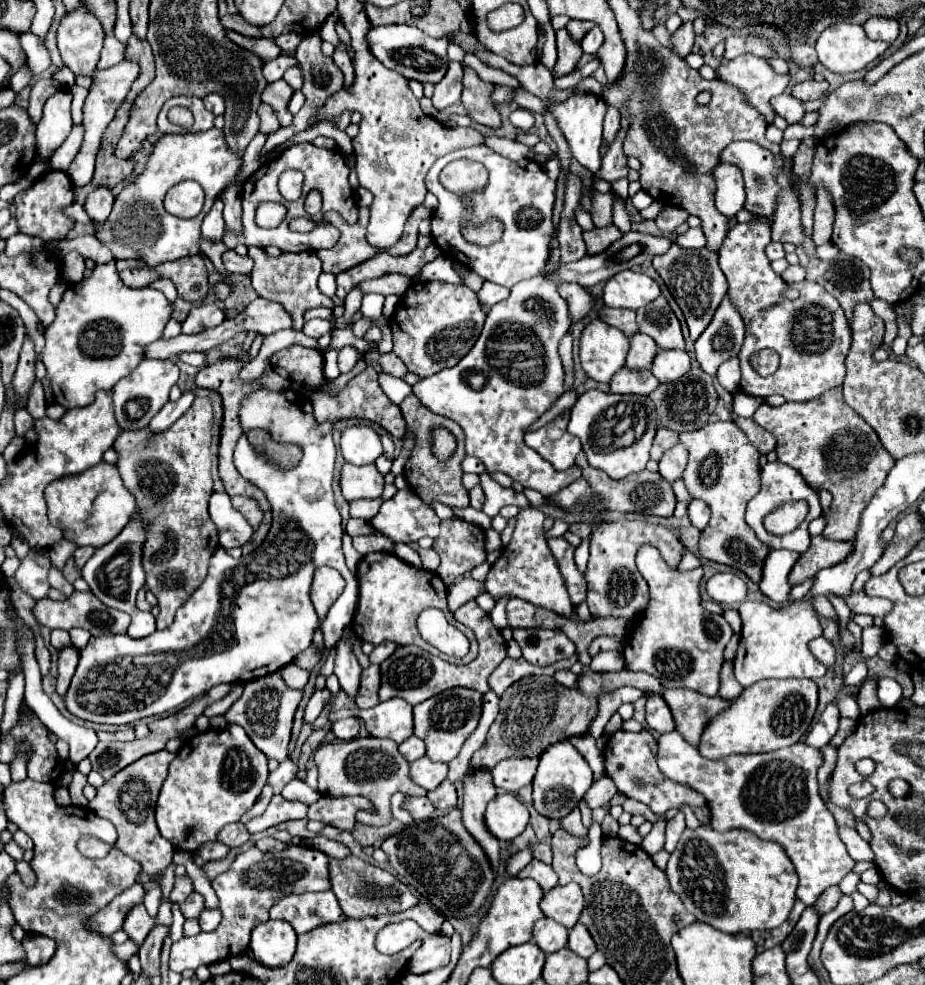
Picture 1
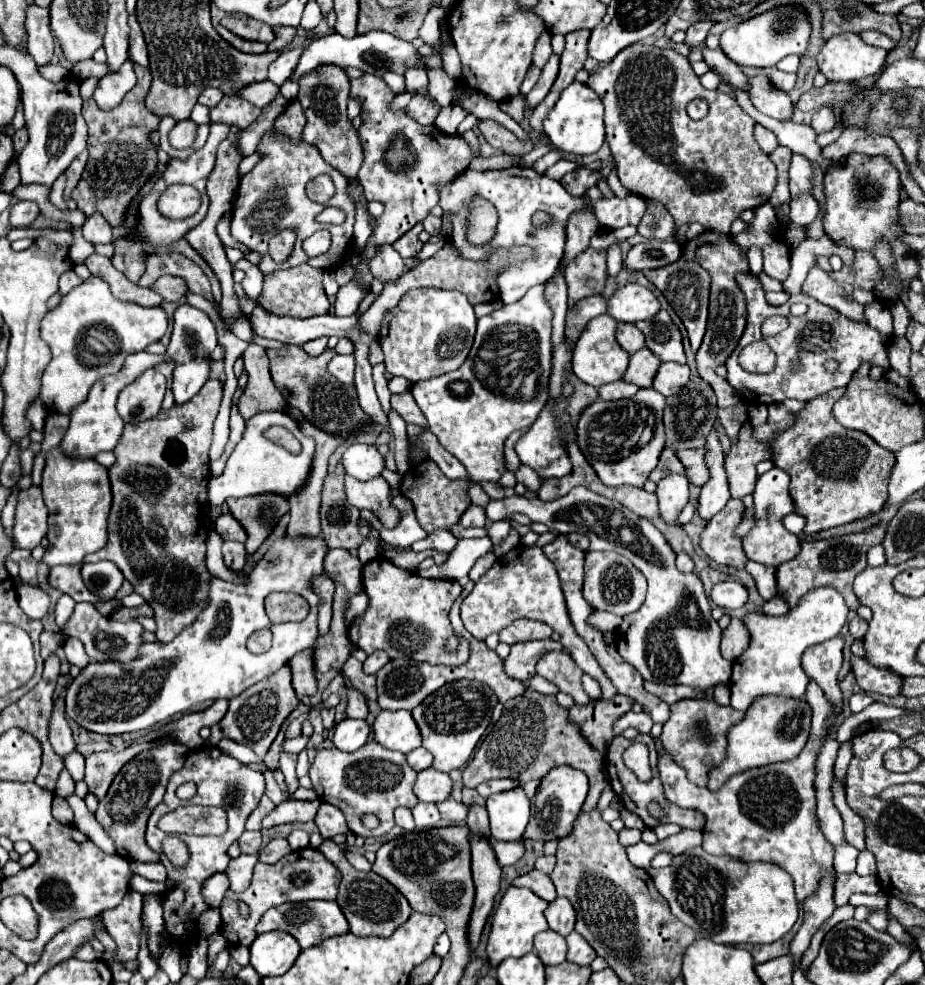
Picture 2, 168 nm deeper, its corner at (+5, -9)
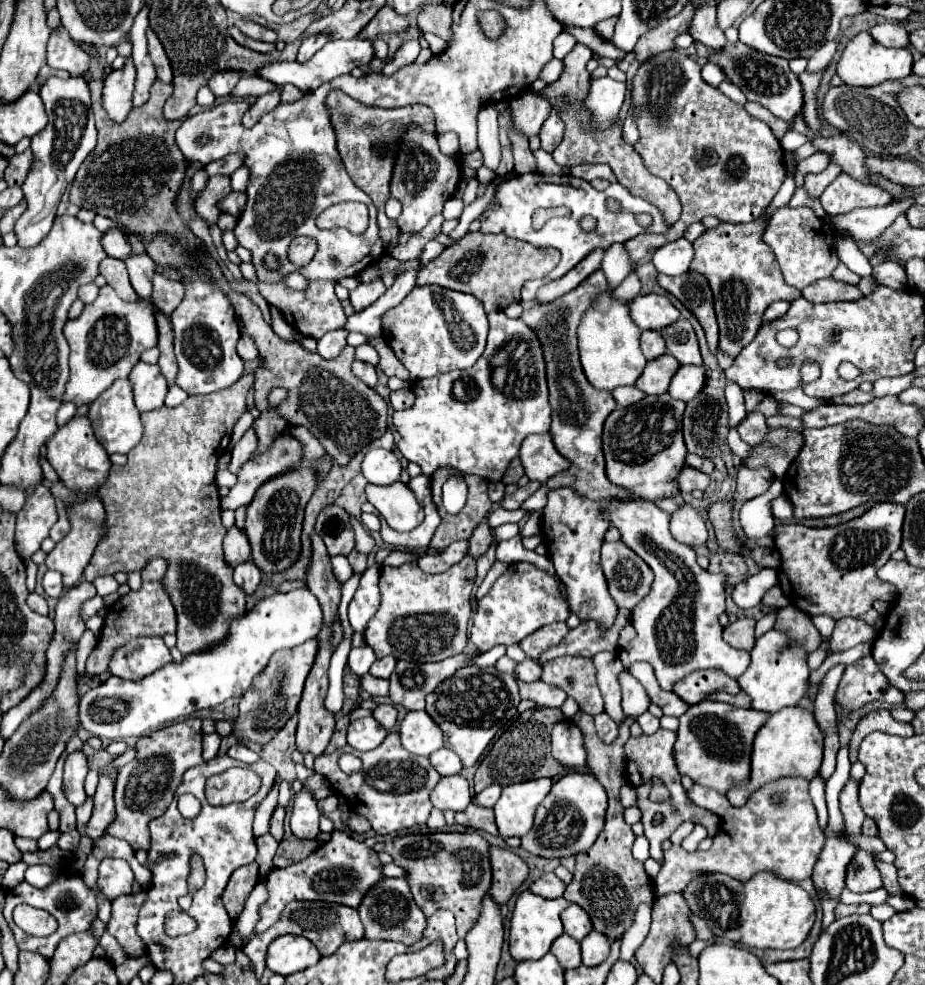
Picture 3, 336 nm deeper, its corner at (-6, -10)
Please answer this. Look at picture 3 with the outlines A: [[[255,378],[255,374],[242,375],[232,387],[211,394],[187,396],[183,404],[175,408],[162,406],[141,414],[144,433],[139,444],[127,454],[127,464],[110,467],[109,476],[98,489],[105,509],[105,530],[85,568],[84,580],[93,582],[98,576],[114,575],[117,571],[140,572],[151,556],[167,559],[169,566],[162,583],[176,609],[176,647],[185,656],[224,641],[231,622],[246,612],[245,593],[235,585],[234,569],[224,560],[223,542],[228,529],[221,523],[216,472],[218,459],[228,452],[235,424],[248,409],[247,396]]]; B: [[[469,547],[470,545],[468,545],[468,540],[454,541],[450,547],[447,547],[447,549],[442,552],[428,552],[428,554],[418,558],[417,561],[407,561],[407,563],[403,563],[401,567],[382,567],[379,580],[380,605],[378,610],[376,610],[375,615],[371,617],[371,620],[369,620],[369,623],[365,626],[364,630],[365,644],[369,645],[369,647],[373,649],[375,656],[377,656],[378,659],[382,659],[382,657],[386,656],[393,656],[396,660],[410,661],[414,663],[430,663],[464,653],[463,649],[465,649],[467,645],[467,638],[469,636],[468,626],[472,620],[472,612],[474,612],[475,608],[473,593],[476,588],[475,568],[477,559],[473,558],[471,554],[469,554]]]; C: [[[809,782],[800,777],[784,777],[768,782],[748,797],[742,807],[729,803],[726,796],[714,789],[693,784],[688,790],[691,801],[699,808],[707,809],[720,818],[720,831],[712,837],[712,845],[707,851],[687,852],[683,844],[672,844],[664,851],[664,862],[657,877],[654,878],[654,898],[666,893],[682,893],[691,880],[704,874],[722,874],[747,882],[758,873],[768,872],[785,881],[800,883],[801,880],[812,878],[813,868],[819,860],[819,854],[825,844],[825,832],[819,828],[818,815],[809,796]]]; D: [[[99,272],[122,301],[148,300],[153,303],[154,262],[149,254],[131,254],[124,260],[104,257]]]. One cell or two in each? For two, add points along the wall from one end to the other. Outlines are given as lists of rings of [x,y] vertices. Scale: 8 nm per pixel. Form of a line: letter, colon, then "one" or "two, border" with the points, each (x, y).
A: one
B: two, border (468, 554), (465, 554), (448, 568), (433, 573), (425, 572), (417, 564), (417, 561)
C: one
D: two, border (124, 260), (130, 285), (140, 299)

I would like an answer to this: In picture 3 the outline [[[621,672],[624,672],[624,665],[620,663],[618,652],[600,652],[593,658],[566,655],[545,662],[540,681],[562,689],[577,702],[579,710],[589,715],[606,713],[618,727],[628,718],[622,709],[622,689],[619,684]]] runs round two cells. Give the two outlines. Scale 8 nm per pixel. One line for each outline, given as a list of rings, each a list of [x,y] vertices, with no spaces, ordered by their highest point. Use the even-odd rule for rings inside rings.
[[[600,652],[592,658],[596,667],[596,679],[599,690],[604,699],[604,713],[621,726],[628,718],[622,709],[622,689],[619,684],[619,674],[624,672],[624,665],[620,663],[618,652]]]
[[[566,655],[545,662],[540,681],[562,689],[577,702],[579,710],[594,716],[604,712],[596,673],[592,658]]]

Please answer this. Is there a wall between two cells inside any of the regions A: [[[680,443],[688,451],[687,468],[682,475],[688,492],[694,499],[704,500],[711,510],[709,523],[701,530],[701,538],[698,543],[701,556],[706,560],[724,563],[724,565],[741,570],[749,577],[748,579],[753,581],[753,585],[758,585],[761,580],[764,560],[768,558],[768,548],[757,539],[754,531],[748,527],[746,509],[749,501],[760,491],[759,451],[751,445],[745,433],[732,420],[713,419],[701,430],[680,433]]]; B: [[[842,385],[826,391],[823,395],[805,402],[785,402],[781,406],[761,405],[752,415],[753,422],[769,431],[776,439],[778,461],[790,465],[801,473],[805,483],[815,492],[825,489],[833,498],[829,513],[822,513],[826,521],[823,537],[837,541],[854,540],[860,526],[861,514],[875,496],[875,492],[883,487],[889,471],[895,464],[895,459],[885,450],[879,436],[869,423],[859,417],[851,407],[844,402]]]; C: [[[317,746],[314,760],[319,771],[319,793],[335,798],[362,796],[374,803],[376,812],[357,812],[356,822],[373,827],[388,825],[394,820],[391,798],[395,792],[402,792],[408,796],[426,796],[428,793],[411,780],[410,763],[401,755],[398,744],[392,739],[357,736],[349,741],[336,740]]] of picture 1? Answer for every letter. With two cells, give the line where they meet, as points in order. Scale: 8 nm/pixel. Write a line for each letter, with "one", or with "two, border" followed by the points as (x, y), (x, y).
A: one
B: one
C: one

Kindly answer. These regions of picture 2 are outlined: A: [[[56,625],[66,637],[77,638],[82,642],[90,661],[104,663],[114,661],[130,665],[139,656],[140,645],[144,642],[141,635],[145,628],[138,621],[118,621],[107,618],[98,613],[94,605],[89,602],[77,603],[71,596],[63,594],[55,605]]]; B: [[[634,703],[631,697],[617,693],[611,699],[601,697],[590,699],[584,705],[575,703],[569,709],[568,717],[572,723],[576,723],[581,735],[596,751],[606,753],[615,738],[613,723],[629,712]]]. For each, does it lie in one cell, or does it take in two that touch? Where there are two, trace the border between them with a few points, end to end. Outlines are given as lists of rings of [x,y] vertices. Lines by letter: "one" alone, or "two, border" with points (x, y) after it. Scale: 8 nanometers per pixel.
A: two, border (77, 603), (69, 616), (60, 629)
B: one

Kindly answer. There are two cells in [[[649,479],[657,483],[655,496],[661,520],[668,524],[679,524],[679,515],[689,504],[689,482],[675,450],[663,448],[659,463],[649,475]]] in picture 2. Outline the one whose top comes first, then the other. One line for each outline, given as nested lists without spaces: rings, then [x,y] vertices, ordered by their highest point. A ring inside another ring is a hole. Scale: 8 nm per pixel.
[[[665,447],[660,454],[659,463],[649,475],[649,479],[657,483],[661,478],[671,475],[672,473],[685,473],[685,468],[676,456],[675,450]]]
[[[672,473],[661,478],[657,482],[655,496],[661,520],[668,524],[679,524],[679,515],[689,504],[689,482],[685,473]]]

